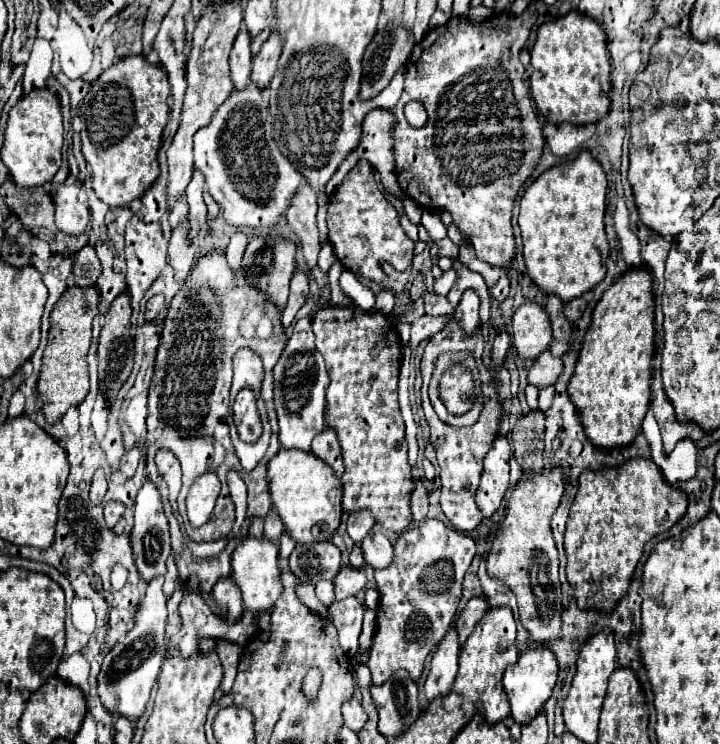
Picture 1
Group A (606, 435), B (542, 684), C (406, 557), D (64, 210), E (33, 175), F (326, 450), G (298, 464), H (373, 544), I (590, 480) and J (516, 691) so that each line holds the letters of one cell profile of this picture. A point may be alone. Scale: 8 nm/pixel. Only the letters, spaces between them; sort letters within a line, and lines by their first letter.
A
B J
C
D
E
F
G
H
I

